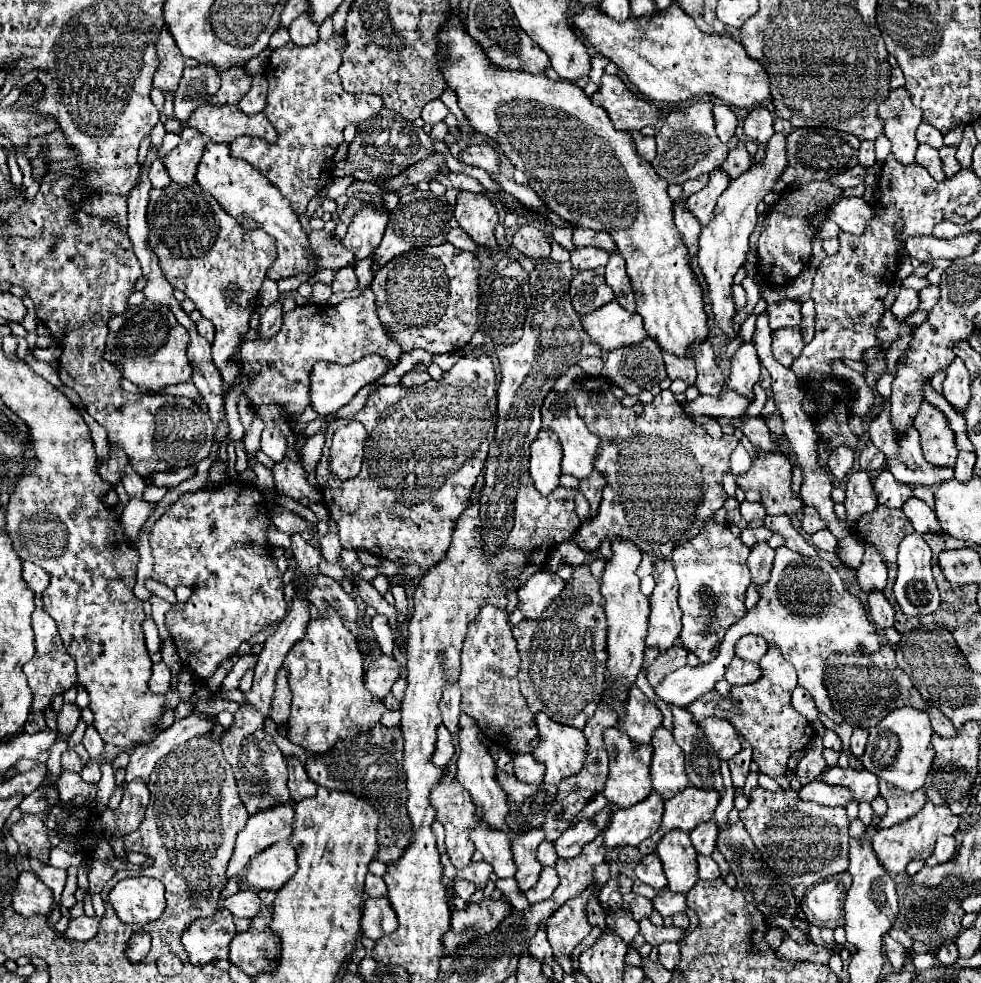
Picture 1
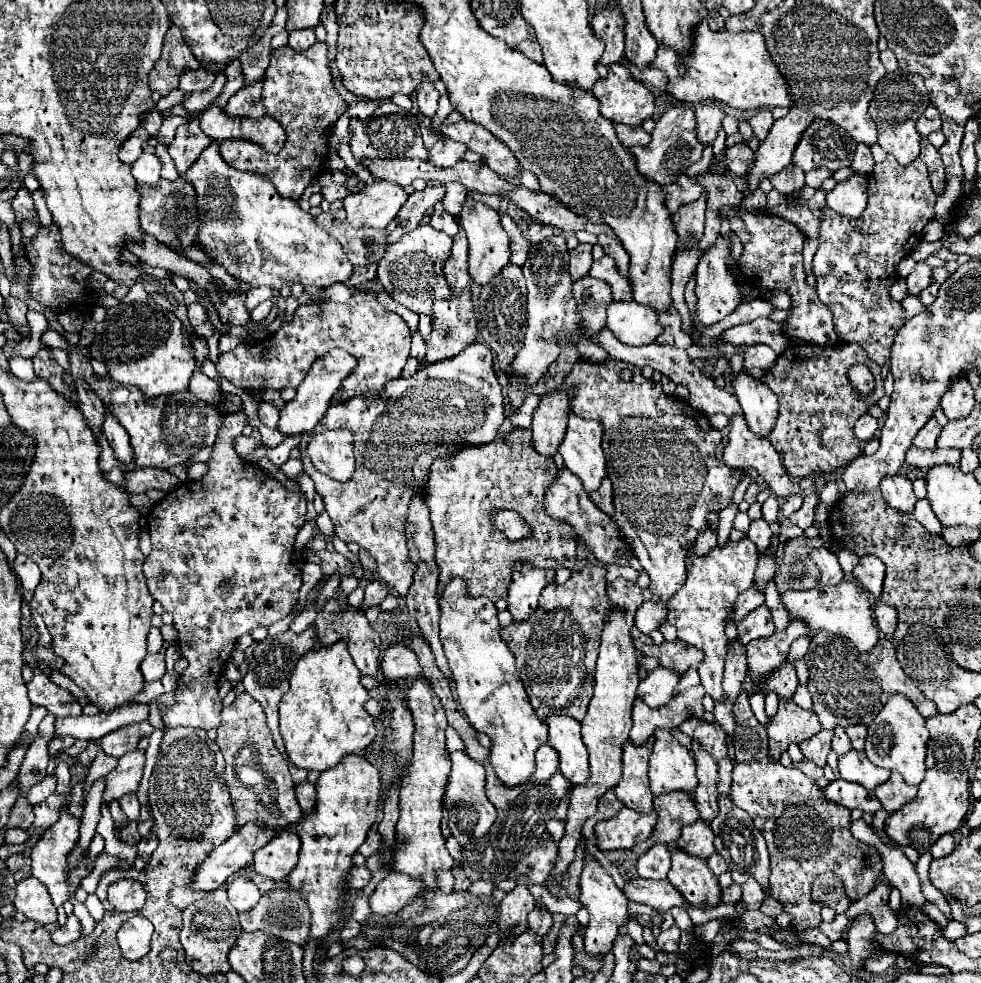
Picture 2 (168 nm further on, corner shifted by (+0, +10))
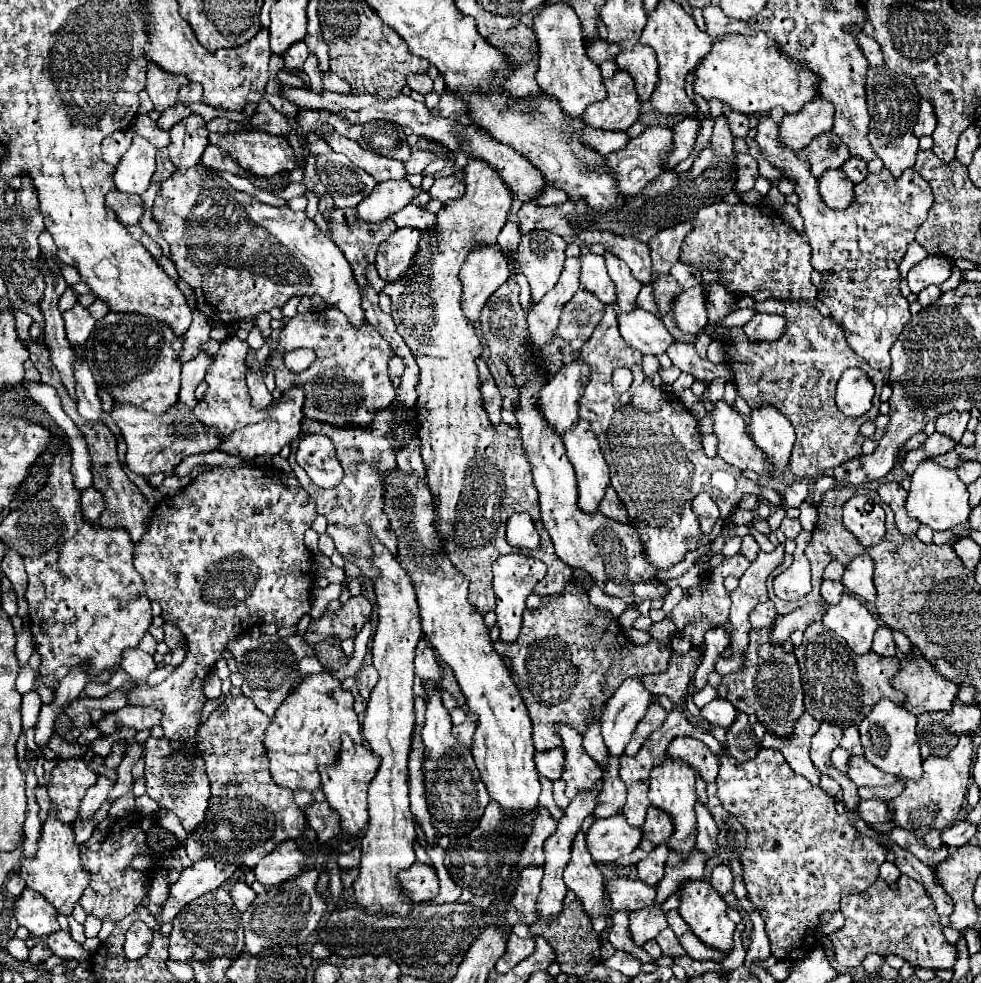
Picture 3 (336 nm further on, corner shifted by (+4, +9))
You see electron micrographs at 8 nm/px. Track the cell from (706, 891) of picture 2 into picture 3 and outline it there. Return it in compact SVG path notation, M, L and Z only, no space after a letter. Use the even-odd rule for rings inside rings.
M694 880L692 884L688 884L688 888L684 888L684 892L680 892L680 916L686 920L686 924L690 926L690 930L708 946L722 950L724 954L728 954L734 948L734 930L736 924L730 922L730 918L726 916L726 902L722 900L722 896L712 888L712 884L702 882L702 880Z

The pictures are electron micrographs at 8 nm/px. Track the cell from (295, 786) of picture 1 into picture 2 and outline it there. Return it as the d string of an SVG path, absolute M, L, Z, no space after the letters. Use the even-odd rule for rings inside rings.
M306 779L302 783L296 785L296 797L298 797L298 803L304 811L312 811L314 807L314 797L316 797L316 791L314 791L314 785Z

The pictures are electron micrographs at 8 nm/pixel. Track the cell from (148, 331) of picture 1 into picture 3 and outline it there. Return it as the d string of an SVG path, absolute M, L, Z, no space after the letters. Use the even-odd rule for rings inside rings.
M106 314L96 322L86 344L86 356L94 382L108 392L116 404L140 406L152 414L164 414L178 400L180 392L182 340L164 324L136 314Z

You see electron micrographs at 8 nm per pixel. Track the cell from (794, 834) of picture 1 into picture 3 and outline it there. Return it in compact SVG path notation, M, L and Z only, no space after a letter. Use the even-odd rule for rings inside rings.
M762 748L756 754L754 760L748 760L748 762L742 762L742 764L736 762L730 754L722 754L718 758L720 758L720 770L718 770L718 778L716 778L718 798L724 804L724 808L746 828L746 848L750 850L750 854L742 854L740 864L742 864L742 878L744 878L744 884L746 884L746 890L748 890L748 900L756 906L756 910L760 912L760 916L766 922L766 932L770 936L772 956L776 960L790 960L790 962L804 960L806 954L808 954L808 950L816 944L816 930L818 930L818 918L820 918L820 914L822 912L836 912L840 908L840 898L842 896L846 896L846 894L858 894L858 892L868 890L868 886L878 878L878 868L886 860L886 850L874 838L860 834L858 828L848 820L846 814L838 814L836 808L834 808L834 798L830 798L820 786L812 786L804 776L796 774L788 766L788 762L784 760L784 756L778 750L764 750Z

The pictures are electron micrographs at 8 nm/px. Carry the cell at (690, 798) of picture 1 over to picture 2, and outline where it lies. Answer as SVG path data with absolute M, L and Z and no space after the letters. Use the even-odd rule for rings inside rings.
M686 791L662 793L658 797L654 797L654 807L658 811L658 823L652 831L652 837L648 837L644 843L638 843L636 847L632 847L638 855L646 853L656 843L674 845L676 839L680 837L680 827L694 823L700 817L694 795L686 793Z

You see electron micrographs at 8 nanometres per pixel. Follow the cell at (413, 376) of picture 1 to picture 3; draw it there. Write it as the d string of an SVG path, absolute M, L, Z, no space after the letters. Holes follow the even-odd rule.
M394 356L394 360L390 360L390 364L388 364L388 372L390 372L392 386L398 388L398 386L400 386L400 376L402 376L402 372L404 372L404 364L402 364L402 360L400 360L398 356Z

